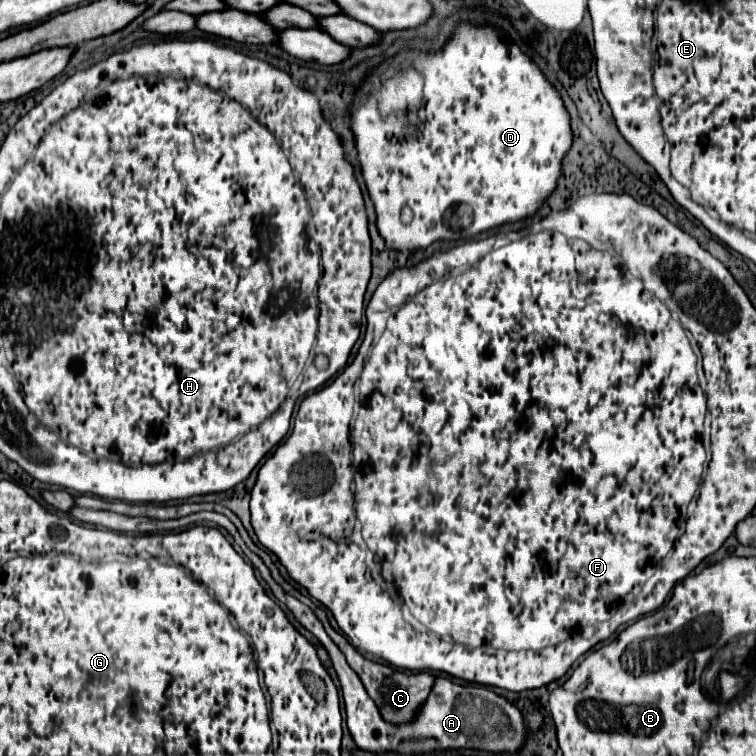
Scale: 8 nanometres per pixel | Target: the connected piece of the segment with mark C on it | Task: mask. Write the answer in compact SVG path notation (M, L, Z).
M293 590L291 594L297 596L303 604L307 604L307 606L315 612L315 616L323 622L323 626L325 626L327 634L331 636L331 640L333 640L333 642L341 648L341 652L347 656L349 666L359 674L359 678L361 678L367 694L369 694L369 696L373 698L373 702L377 704L383 720L389 722L389 724L393 724L393 726L413 722L413 720L417 718L417 714L421 712L421 706L425 704L425 700L427 700L427 696L429 696L429 692L431 692L431 688L433 688L433 684L435 684L435 676L429 674L429 672L417 672L417 674L409 674L409 676L407 676L405 672L397 672L397 670L393 670L391 666L385 666L385 664L379 664L379 662L373 662L373 660L363 658L363 656L347 642L345 636L341 636L339 632L335 632L335 630L331 628L331 624L329 624L329 620L327 620L327 612L325 612L325 608L323 608L317 600L309 598L309 596L307 596L305 592L301 592L301 590Z

